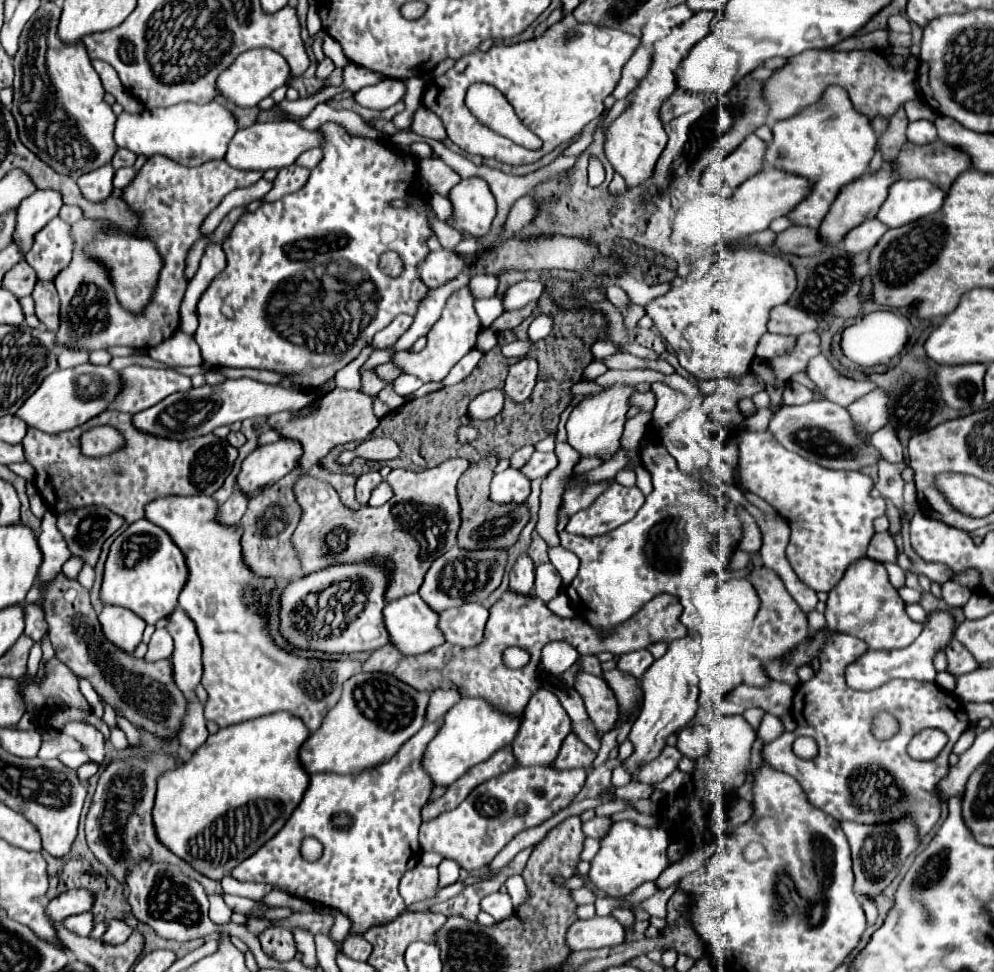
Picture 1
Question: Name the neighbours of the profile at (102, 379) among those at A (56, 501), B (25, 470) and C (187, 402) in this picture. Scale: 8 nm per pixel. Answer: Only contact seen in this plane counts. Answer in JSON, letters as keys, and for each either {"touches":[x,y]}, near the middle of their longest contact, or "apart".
{"A":{"touches":[65,429]},"B":"apart","C":"apart"}

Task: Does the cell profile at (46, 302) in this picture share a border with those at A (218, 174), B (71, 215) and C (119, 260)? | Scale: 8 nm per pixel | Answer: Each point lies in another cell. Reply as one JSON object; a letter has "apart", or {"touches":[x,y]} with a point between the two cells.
{"A":{"touches":[60,305]},"B":"apart","C":"apart"}

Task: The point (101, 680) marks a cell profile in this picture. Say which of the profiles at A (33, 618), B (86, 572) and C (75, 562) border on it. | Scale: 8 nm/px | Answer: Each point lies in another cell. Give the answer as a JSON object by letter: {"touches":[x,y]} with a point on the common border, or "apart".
{"A":{"touches":[44,618]},"B":{"touches":[82,585]},"C":{"touches":[66,575]}}

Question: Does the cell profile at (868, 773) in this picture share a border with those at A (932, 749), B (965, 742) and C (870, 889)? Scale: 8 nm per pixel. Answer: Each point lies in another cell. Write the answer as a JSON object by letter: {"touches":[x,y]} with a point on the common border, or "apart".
{"A":{"touches":[917,733]},"B":{"touches":[960,736]},"C":{"touches":[886,824]}}

